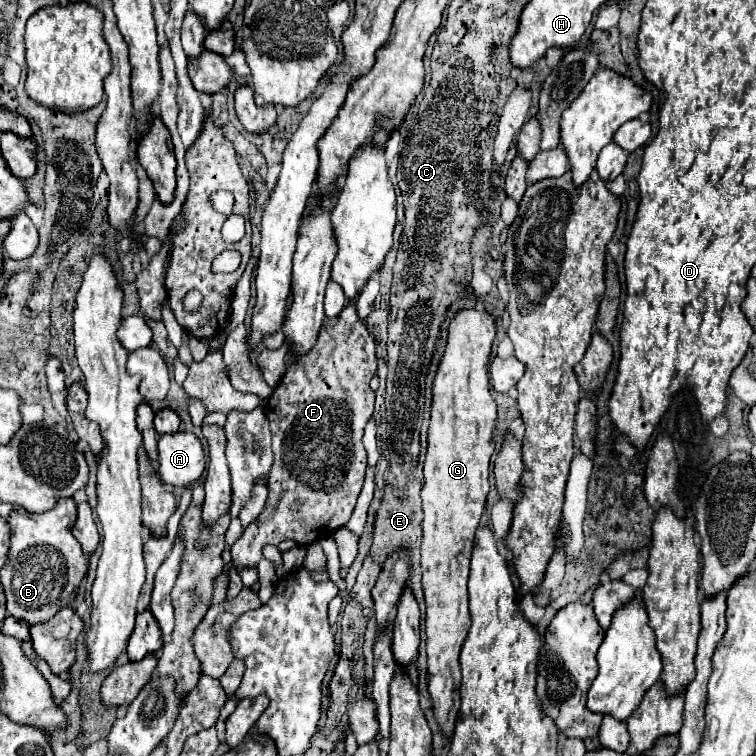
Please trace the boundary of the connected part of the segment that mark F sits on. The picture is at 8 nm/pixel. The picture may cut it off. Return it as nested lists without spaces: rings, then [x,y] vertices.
[[[346,304],[334,326],[322,326],[316,348],[312,348],[308,360],[304,360],[300,368],[286,372],[272,392],[266,406],[274,450],[274,466],[268,482],[268,504],[264,506],[256,522],[250,524],[244,534],[232,544],[234,570],[258,566],[264,544],[294,540],[298,546],[310,546],[322,538],[332,536],[350,520],[366,472],[366,450],[362,444],[362,434],[374,412],[374,392],[370,388],[370,380],[376,374],[374,348],[374,338],[368,332],[366,324],[358,318],[356,304]]]

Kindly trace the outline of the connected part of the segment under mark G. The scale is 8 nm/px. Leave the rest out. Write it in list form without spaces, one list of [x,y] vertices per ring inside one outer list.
[[[468,308],[460,310],[448,328],[448,342],[440,366],[436,370],[432,386],[432,408],[430,408],[430,428],[428,428],[428,452],[424,460],[424,488],[422,488],[422,508],[424,508],[424,540],[422,540],[422,588],[426,596],[426,652],[428,652],[428,690],[434,702],[434,716],[444,732],[450,736],[454,730],[454,720],[460,710],[460,664],[458,656],[468,636],[470,610],[468,610],[468,572],[470,556],[476,528],[482,518],[488,496],[488,468],[494,452],[496,436],[496,402],[490,394],[490,372],[488,362],[492,354],[492,342],[496,338],[496,318],[490,312]]]

